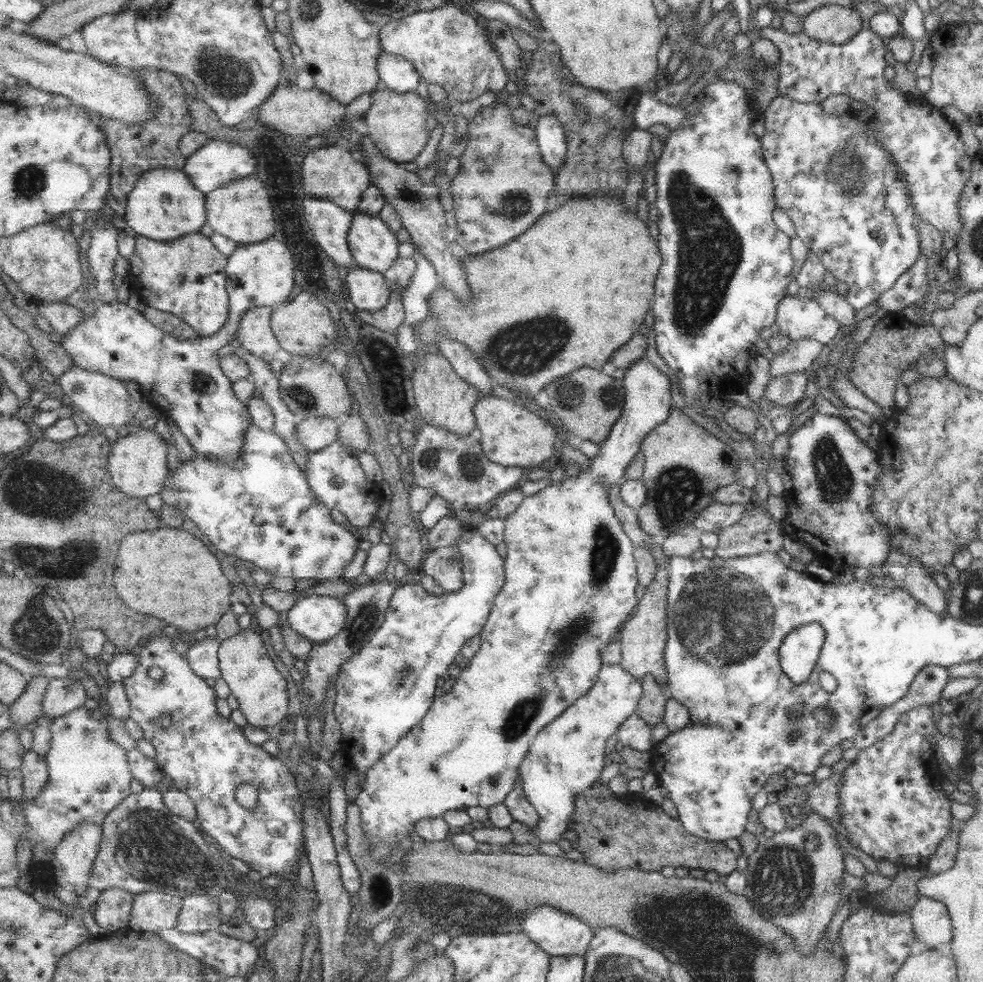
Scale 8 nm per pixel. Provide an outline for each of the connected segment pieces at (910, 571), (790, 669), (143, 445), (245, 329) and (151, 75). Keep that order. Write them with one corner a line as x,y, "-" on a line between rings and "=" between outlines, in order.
891,549
880,570
888,584
906,591
930,613
949,615
946,595
918,560
902,554
900,550
=
817,623
793,629
783,638
778,650
781,672
794,684
802,684
811,676
825,641
825,631
=
142,428
130,435
124,433
116,443
113,443
110,471
116,485
131,497
145,499
153,494
162,494
171,474
170,445
156,429
=
262,306
244,314
238,334
242,346
256,356
272,362
283,346
273,327
275,307
=
164,69
130,70
129,72
136,73
144,79
154,99
161,104
161,110
154,122
149,121
142,125
125,124
95,114
101,130
109,135
109,147
113,150
113,190
106,204
123,218
129,208
129,196
137,189
137,182
144,173
159,168
184,170
188,158
181,152
181,143
186,134
193,132
195,122
189,108
189,101
186,101
186,90
178,75

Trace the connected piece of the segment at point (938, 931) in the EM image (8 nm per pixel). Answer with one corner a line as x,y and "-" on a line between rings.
920,896
909,915
915,936
930,949
951,942
951,918
943,902

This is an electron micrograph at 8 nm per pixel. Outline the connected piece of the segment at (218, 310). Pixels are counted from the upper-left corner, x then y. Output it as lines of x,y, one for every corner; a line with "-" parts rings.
200,232
190,233
173,241
159,241
145,236
139,236
137,240
137,250
135,256
131,259
133,264
132,276
130,276
130,279
127,279
128,282
132,282
132,286
134,286
132,293
135,295
140,294
148,306
154,306
154,308
166,310
166,312
171,312
172,314
175,314
179,318
183,319
191,325
193,329
195,329
195,332
197,332
200,337
211,337
214,334
220,333
221,330
225,328
231,317
231,294
229,292
229,273
227,270
230,257
223,254
218,249
217,244
215,244
211,237
208,237
206,234
202,234

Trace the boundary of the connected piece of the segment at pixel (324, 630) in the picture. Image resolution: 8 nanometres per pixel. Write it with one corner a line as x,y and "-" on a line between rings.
332,596
300,598
289,611
287,625
318,644
338,637
349,624
349,606

